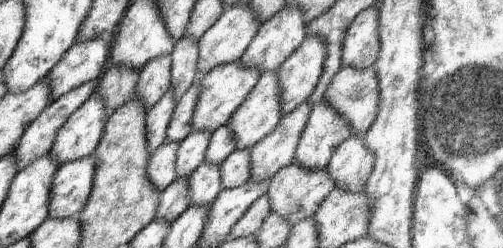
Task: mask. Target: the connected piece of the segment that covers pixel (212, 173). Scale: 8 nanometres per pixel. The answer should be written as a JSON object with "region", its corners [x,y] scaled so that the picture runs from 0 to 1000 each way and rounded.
{"region":[[[402,653],[402,665],[392,673],[376,714],[378,827],[406,835],[406,827],[419,823],[443,766],[437,706],[435,665]]]}

